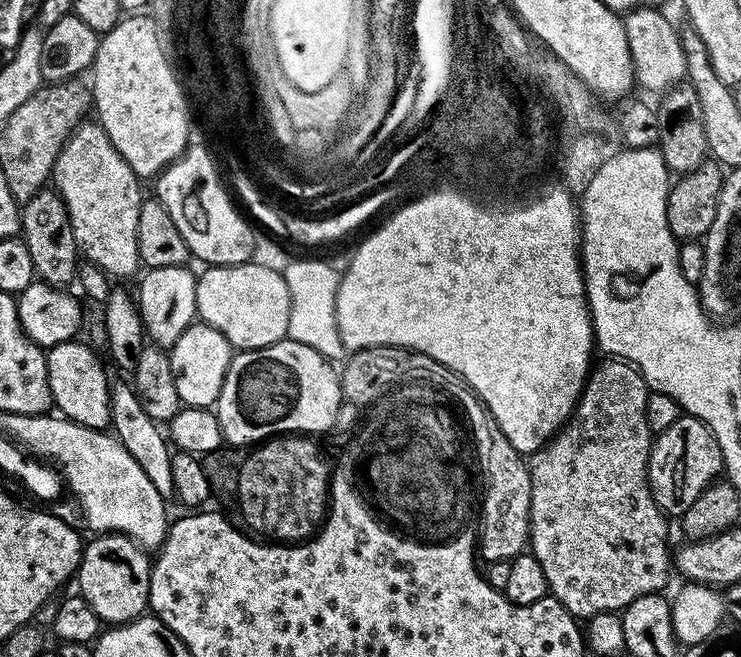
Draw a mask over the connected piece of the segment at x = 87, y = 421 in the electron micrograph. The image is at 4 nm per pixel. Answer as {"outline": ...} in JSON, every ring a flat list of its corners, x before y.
{"outline":[[73,338,54,345,47,349,48,358,48,385,55,411,66,420,73,420,76,424,81,424,87,428,107,429,111,425,111,394,109,392,109,369,104,369,104,364,99,360,97,353,93,351,87,343]]}

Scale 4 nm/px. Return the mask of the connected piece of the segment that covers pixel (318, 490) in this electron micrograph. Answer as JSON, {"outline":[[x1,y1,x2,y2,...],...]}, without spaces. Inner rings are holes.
{"outline":[[280,434,253,447,249,451,253,452,238,464,236,504,253,533,261,532,264,535,261,537,272,542,304,542,323,525,330,503,330,464,324,461,319,446,312,440,315,439,304,434]]}

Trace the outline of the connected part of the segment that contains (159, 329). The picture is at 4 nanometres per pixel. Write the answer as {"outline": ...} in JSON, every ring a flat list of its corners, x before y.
{"outline":[[188,266,149,268,139,277,140,289,135,289,134,299,137,308,140,309,145,337,159,348,171,350,174,342,178,342,178,338,182,338,182,334,197,319,197,273,191,272,190,269]]}

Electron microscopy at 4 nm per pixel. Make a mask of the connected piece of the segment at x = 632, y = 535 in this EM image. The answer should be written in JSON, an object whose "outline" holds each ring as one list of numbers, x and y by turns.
{"outline":[[606,358,589,371,580,398,572,409,571,416,564,421,564,427,552,437,548,443,543,444,537,452,531,453,528,460,528,473,532,479,532,493,530,494,530,554,538,558,542,570,546,573,546,582,551,595,563,602,571,616,577,618,591,618,599,612,620,612,634,598,642,598,646,594,663,593,668,584,668,571,674,568,674,556,668,552,668,523,669,517,654,502,652,491,648,486,648,455,652,449,654,434,650,426,646,426,646,398,650,391,644,376,627,361,615,358]]}

